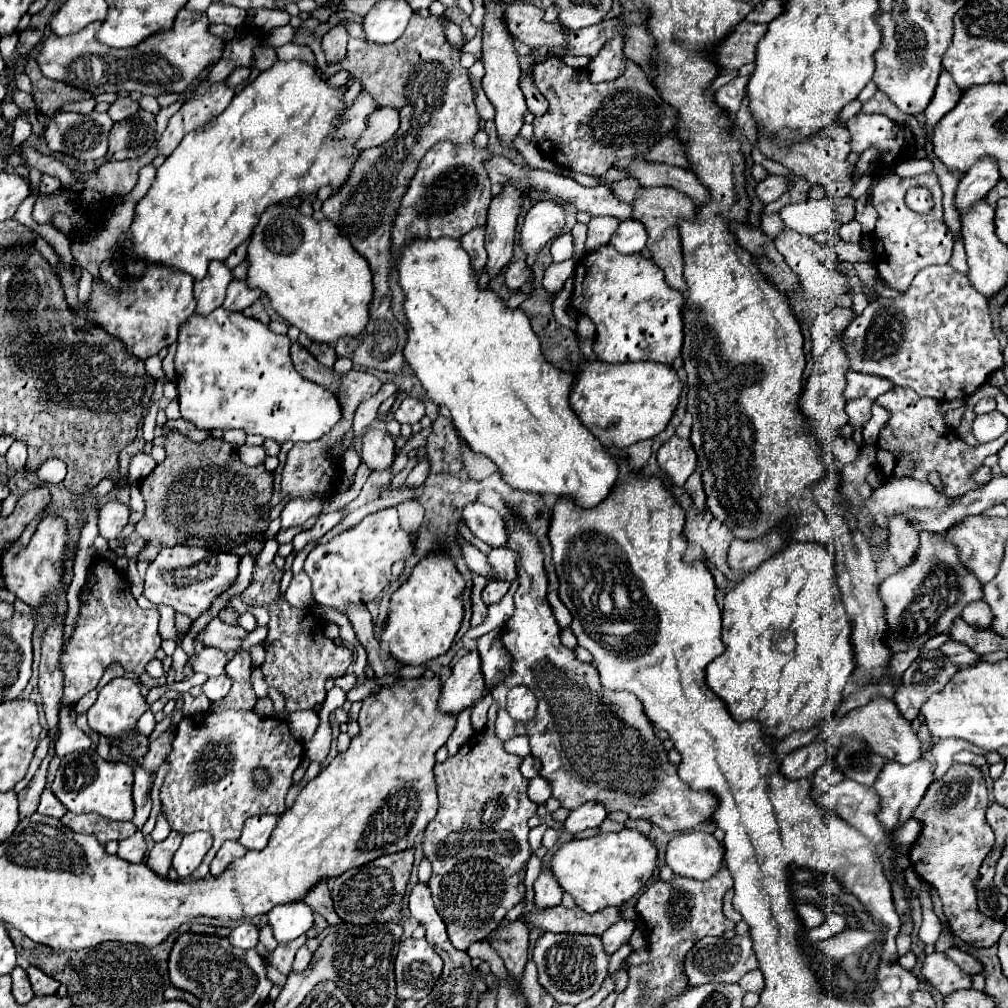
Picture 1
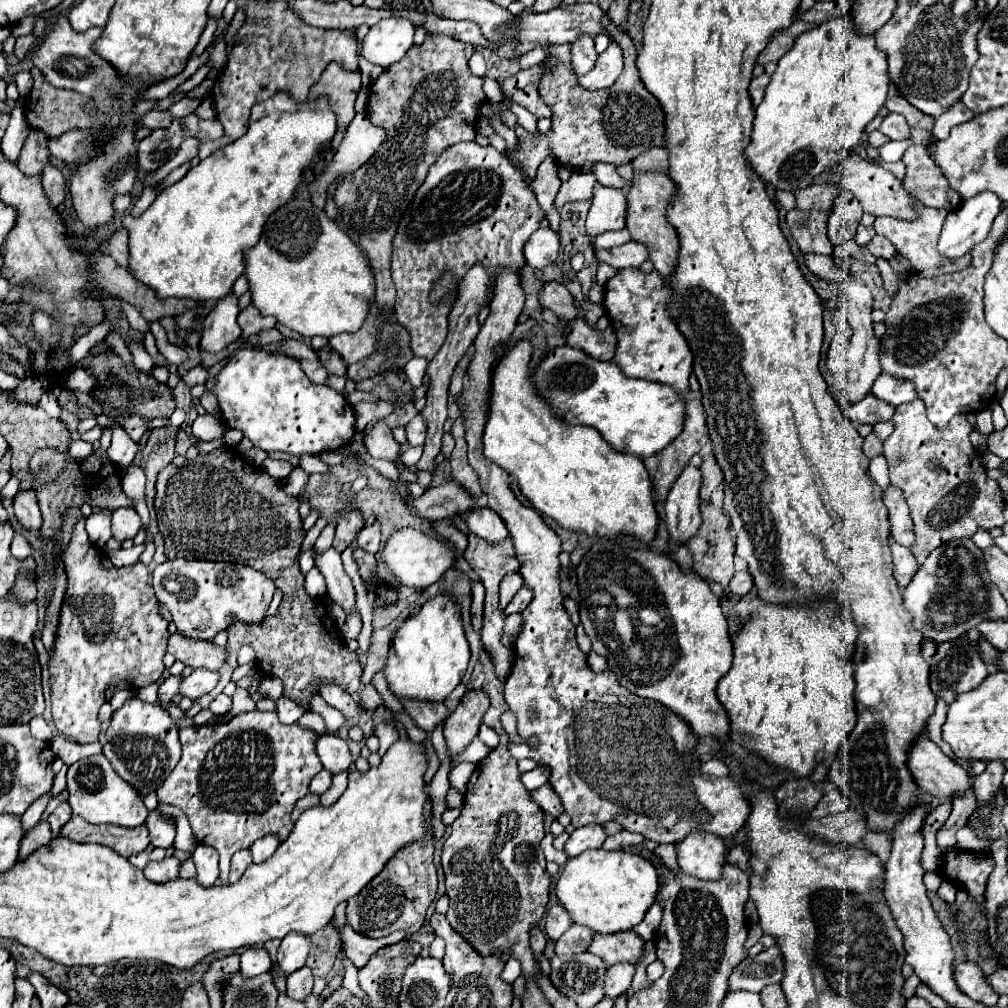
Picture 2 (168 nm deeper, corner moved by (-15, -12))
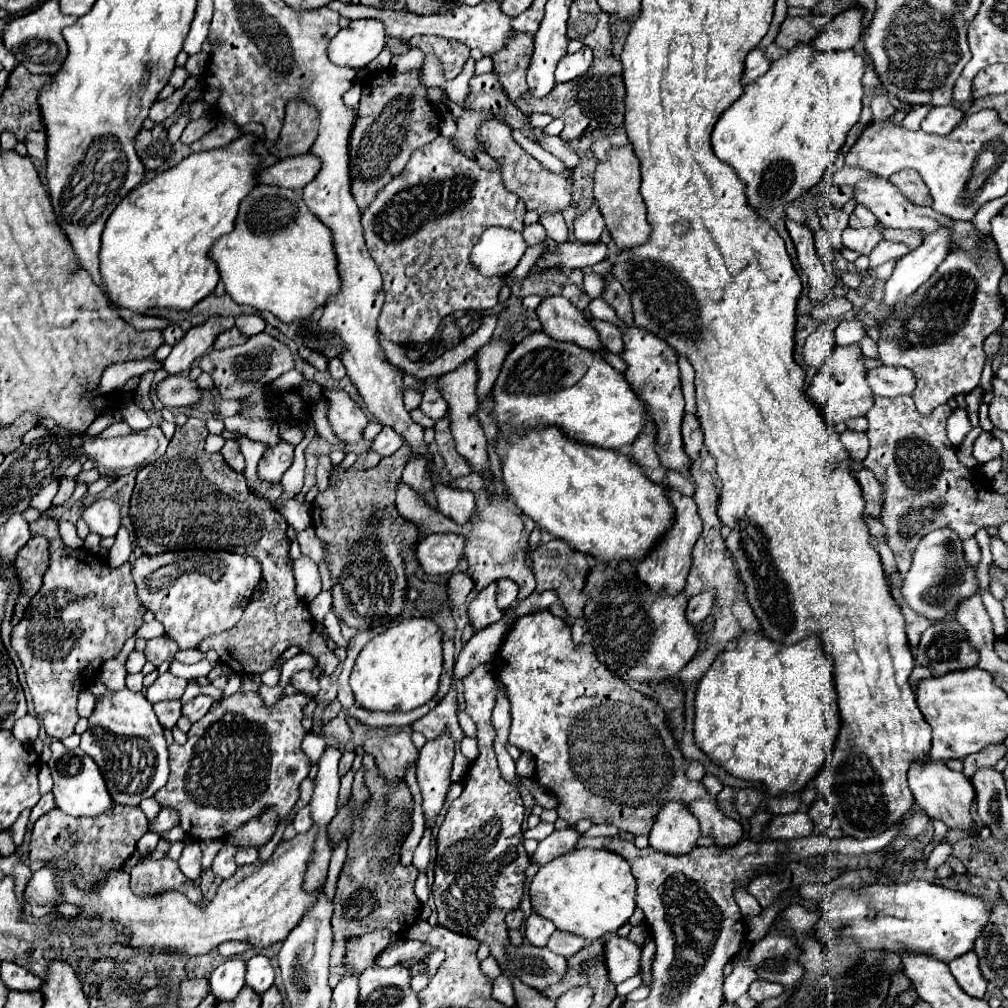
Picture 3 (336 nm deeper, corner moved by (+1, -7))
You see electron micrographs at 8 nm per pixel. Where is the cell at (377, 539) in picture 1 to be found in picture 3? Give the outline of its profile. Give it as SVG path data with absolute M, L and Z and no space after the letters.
M456 533L428 535L416 545L416 557L426 575L452 573L464 559L464 537Z

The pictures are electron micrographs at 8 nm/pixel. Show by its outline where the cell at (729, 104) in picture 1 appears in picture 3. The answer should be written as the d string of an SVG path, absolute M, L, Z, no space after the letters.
M754 49L748 53L746 57L746 69L744 69L744 75L742 75L742 83L748 85L752 83L756 77L764 75L768 69L770 69L770 59L766 57L766 51L764 49Z

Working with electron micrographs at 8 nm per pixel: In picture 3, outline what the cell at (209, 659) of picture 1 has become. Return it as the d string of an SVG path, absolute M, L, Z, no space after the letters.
M164 673L160 675L146 691L146 699L154 705L158 701L168 701L168 699L180 699L184 693L184 687L188 685L186 679L174 677L172 673Z

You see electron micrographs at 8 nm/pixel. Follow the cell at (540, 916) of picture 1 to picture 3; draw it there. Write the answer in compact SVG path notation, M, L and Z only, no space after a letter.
M608 935L606 939L606 965L612 983L622 983L628 977L638 975L640 971L640 953L642 949L618 935Z

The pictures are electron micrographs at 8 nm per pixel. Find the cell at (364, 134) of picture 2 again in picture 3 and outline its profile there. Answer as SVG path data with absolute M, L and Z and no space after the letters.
M306 153L300 157L288 157L262 169L260 173L256 173L256 181L286 189L302 189L304 185L308 185L308 181L312 181L312 177L316 177L318 171L320 161Z

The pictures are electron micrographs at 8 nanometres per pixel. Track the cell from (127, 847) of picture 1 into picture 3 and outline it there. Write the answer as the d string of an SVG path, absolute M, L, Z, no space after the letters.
M170 857L158 859L158 861L138 861L132 871L132 891L138 897L152 897L166 891L178 891L186 895L194 905L200 903L204 897L200 887L196 887L190 879L184 877L184 873L178 869L178 863Z

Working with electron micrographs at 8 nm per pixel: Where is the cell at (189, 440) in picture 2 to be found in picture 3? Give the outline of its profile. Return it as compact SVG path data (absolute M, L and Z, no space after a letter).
M188 418L184 427L176 427L168 451L138 471L130 497L130 519L136 543L144 553L224 549L256 557L266 581L262 597L250 605L250 613L244 613L236 627L206 637L198 649L216 651L220 661L240 675L262 675L288 647L300 645L302 651L318 659L318 665L324 667L324 675L330 675L338 665L338 657L328 649L322 637L314 635L312 615L296 597L294 573L288 559L288 523L266 499L258 499L248 489L244 475L230 469L220 453L208 453L204 449L208 434L204 419Z

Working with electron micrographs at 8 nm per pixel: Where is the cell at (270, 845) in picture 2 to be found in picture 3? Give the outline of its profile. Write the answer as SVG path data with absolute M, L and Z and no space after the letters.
M240 847L234 861L238 867L244 867L244 865L250 865L258 859L258 849L256 847Z

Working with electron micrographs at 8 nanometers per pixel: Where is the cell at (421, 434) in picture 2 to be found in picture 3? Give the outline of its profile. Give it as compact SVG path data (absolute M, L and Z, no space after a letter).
M382 427L382 431L376 435L376 439L372 441L372 451L376 451L382 457L390 457L394 451L398 451L402 447L404 441L400 441L400 435L388 427Z

